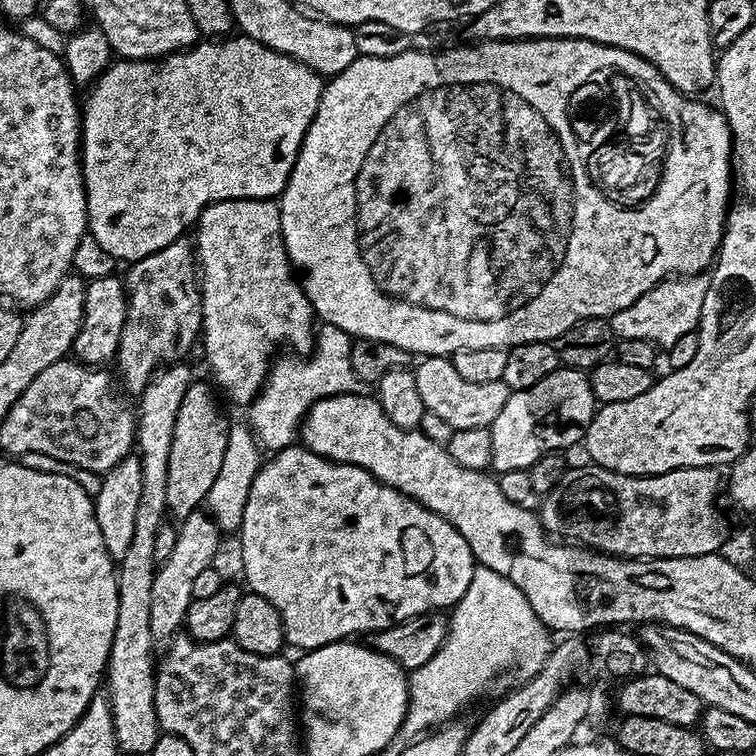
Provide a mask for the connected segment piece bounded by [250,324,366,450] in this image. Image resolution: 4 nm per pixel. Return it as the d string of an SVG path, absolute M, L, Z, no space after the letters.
M324 324L321 329L315 337L314 351L311 354L287 354L282 360L277 359L273 363L259 396L250 405L250 427L265 449L293 447L300 425L304 423L304 416L314 406L314 402L327 396L365 391L366 386L356 377L354 366L350 362L353 337L347 336L333 324Z

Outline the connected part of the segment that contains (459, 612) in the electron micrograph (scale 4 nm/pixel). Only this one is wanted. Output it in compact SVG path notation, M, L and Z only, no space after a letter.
M477 567L474 578L470 578L470 586L466 586L466 594L451 609L448 616L448 637L444 645L426 662L426 666L411 669L408 677L408 709L398 733L399 739L411 742L449 722L455 721L456 716L467 704L475 702L479 696L484 696L496 683L500 676L509 676L512 682L525 682L542 670L546 658L552 653L554 640L549 628L534 614L534 606L526 602L526 594L510 582L510 578L502 578L502 574L494 574L494 570Z

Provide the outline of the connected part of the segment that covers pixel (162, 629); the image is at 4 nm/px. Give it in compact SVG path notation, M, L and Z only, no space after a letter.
M197 510L184 518L178 526L177 542L170 558L156 569L150 601L150 630L157 642L171 641L181 631L184 616L192 605L194 582L202 570L213 567L216 551L220 548L222 533L215 519L207 511Z

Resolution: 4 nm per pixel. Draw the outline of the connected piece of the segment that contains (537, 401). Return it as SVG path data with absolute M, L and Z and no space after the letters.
M561 367L550 378L542 378L530 390L514 392L502 406L492 423L494 454L492 468L497 473L531 468L538 458L549 452L560 452L571 444L579 445L584 439L598 401L592 392L592 381L581 369Z

